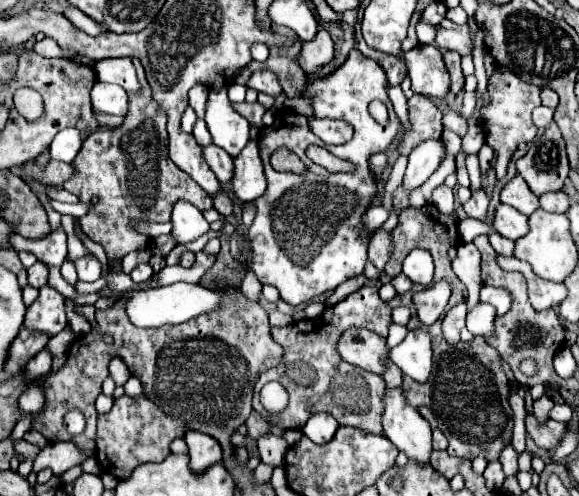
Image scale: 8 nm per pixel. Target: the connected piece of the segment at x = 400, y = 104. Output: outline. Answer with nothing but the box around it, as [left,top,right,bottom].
[388,86,410,130]

